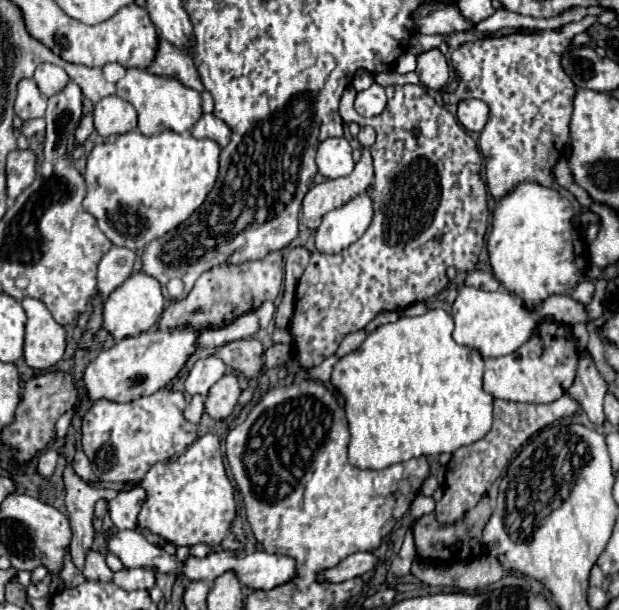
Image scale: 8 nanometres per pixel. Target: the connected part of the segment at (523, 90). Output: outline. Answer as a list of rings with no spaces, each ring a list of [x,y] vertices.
[[[586,16],[580,22],[570,22],[562,30],[544,30],[540,34],[510,34],[500,38],[480,38],[474,42],[464,42],[458,50],[452,52],[452,68],[458,76],[458,88],[452,94],[442,92],[444,104],[458,104],[466,98],[484,100],[490,106],[488,126],[480,132],[480,152],[484,156],[484,176],[486,186],[492,198],[498,202],[506,192],[512,192],[520,182],[536,182],[542,186],[552,186],[552,168],[556,160],[562,156],[564,146],[570,138],[570,116],[572,116],[572,100],[576,94],[576,86],[566,76],[560,66],[560,56],[566,48],[570,48],[570,40],[574,34],[584,32],[592,26],[598,16]]]

